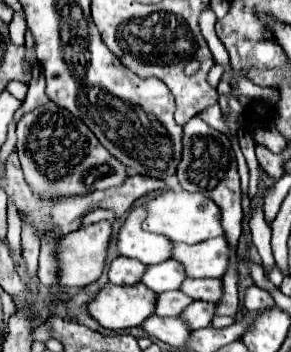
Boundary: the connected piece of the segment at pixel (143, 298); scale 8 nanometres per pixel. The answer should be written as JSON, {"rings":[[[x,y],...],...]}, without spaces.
{"rings":[[[108,283],[88,303],[90,317],[110,331],[138,327],[144,317],[152,315],[156,293],[148,291],[142,283],[118,287]]]}

